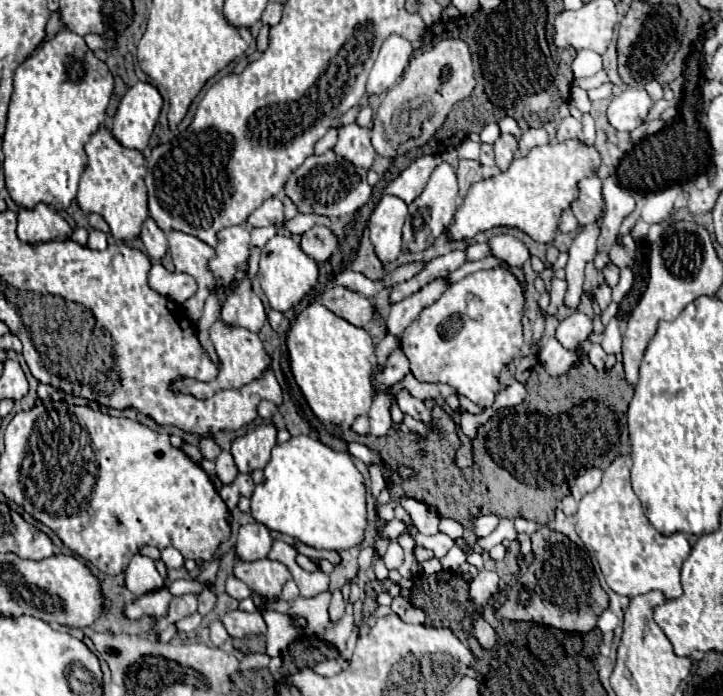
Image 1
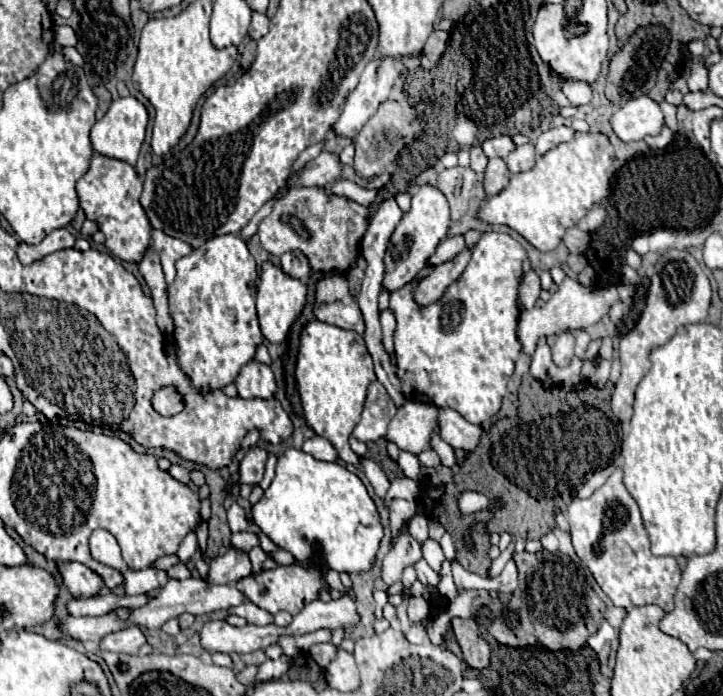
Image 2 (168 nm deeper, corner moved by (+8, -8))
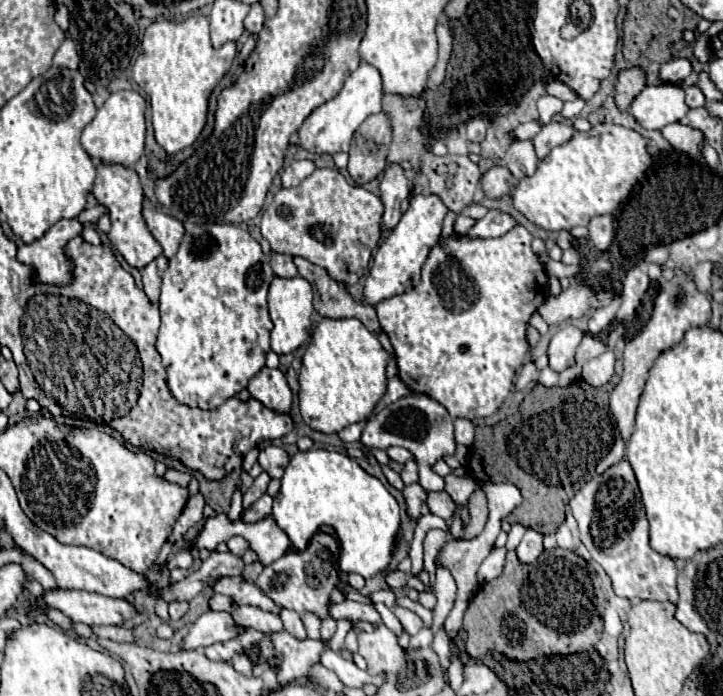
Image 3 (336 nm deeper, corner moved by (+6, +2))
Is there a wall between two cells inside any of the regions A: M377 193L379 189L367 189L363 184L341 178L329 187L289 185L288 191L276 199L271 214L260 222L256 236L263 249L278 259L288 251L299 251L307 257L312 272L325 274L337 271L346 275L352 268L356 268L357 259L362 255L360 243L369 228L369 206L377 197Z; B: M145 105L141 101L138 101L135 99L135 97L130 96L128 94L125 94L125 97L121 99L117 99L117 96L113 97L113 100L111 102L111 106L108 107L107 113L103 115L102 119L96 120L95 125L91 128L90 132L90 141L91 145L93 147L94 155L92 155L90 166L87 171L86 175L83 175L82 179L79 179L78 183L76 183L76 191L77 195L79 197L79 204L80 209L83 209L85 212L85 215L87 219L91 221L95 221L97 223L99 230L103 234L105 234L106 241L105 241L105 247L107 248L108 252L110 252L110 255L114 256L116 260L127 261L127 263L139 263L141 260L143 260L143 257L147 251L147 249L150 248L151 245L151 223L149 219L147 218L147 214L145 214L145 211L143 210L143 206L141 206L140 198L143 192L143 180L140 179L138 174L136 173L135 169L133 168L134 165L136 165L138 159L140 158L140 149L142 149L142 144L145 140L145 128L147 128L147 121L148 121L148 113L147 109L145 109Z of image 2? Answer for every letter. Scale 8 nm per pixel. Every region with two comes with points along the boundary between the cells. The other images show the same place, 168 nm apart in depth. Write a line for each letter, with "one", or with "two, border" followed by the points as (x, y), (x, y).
A: two, border (329, 187), (329, 190), (334, 194), (343, 194), (356, 202), (368, 206)
B: two, border (94, 153), (118, 158), (133, 166)

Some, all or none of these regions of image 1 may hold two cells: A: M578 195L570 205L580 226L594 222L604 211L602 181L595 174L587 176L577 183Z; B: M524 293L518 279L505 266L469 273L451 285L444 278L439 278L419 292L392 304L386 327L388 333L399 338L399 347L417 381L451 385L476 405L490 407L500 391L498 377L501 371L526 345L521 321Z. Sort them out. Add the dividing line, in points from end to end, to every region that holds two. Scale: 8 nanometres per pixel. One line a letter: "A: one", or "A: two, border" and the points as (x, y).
A: one
B: two, border (448, 284), (439, 296), (429, 303), (402, 331), (399, 339)

